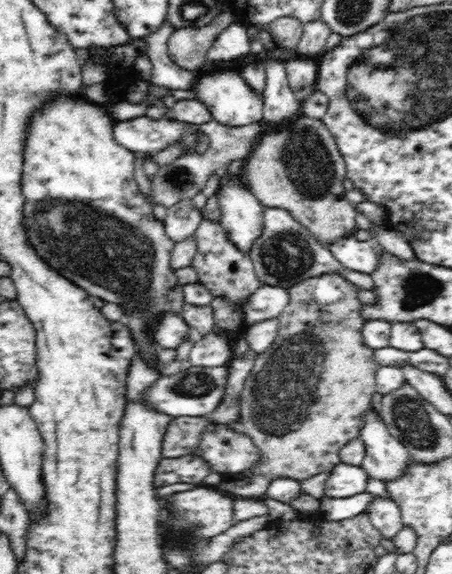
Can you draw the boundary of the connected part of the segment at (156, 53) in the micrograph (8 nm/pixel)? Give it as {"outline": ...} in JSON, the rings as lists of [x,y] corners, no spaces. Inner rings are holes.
{"outline":[[[166,20],[154,33],[147,35],[147,56],[153,65],[148,83],[170,90],[192,90],[200,72],[182,69],[170,59],[166,43],[175,27]]]}

